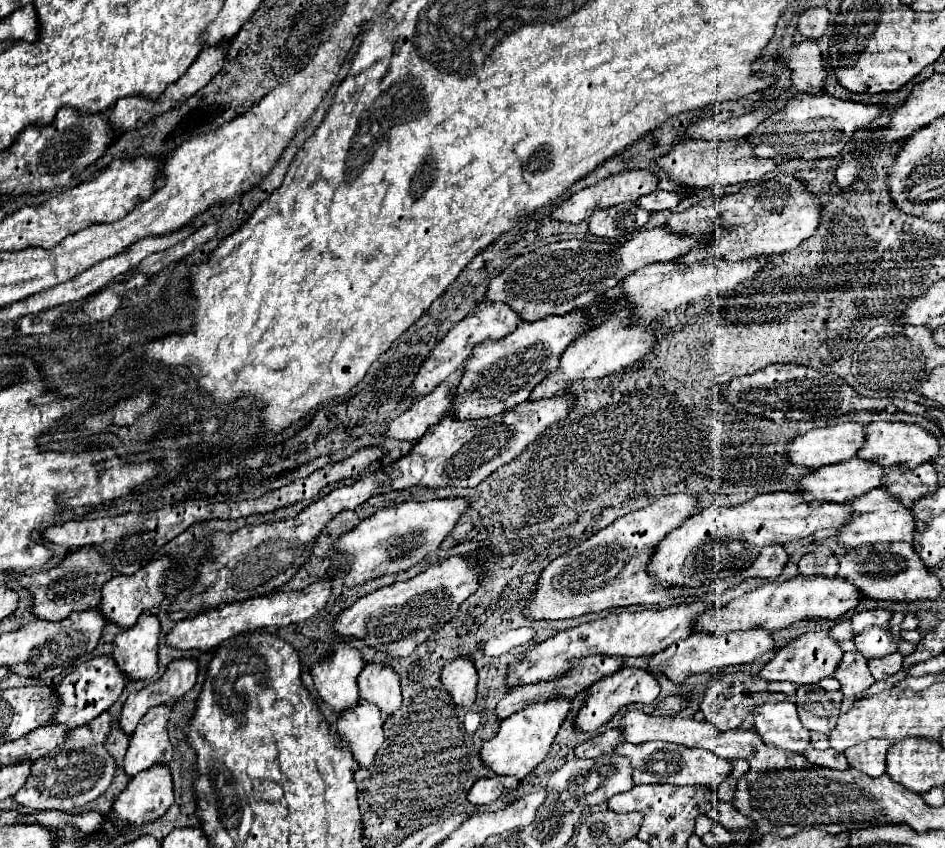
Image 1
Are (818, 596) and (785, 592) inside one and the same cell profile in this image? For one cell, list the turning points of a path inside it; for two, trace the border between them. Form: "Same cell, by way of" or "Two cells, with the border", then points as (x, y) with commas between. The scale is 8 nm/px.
Same cell, by way of (818, 595)

